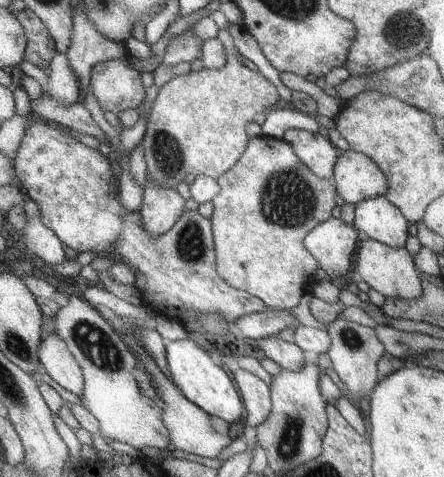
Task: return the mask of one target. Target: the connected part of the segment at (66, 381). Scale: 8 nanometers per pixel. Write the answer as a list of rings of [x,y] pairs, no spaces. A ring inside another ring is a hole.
[[[50,331],[50,334],[44,336],[39,355],[45,372],[68,392],[73,392],[80,397],[84,390],[81,366],[68,350],[66,342],[56,332]]]

